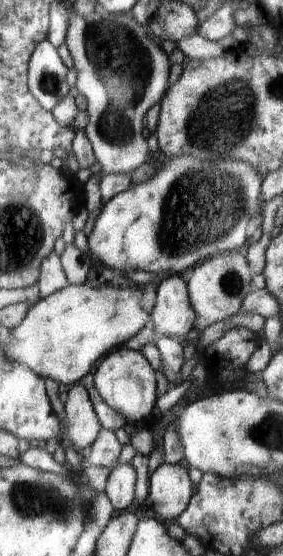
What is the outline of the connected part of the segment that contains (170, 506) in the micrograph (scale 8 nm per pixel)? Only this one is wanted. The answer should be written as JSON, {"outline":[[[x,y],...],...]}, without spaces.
{"outline":[[[183,463],[158,466],[148,480],[148,501],[160,522],[176,521],[188,507],[192,497],[192,482]]]}

